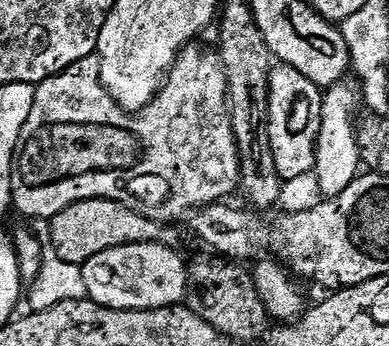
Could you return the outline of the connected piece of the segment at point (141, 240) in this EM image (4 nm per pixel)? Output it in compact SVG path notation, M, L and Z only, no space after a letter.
M91 198L70 204L62 208L50 219L52 224L52 236L50 249L58 252L66 264L74 264L83 267L90 256L98 256L98 252L110 252L110 248L118 248L126 244L146 244L157 242L163 246L179 247L180 234L177 227L172 224L155 222L145 214L130 209L126 204L106 200L105 198Z

